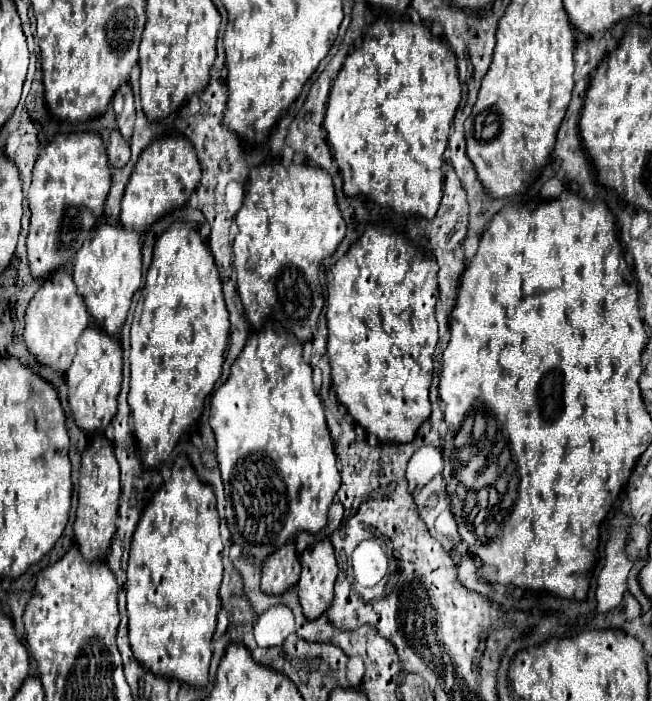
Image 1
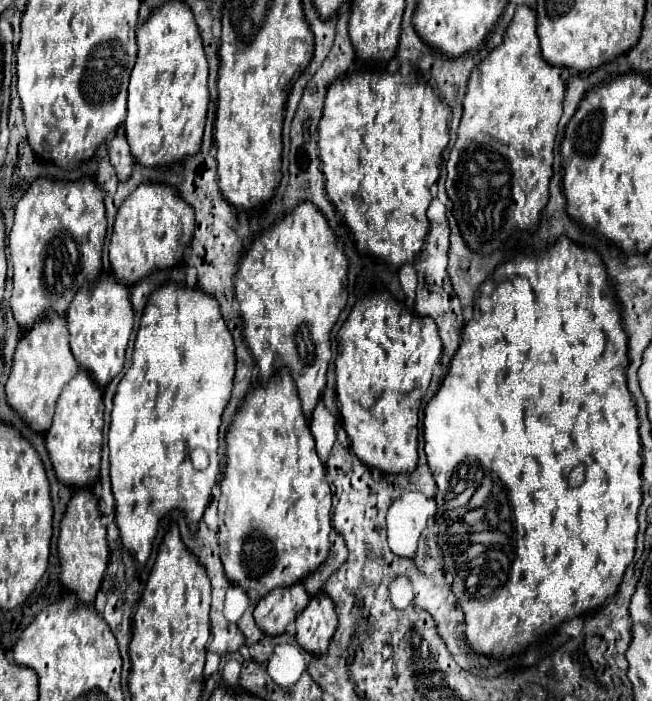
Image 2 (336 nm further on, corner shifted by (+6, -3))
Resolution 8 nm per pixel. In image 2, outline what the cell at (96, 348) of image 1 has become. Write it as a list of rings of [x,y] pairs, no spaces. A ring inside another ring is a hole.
[[[80,369],[76,377],[62,389],[52,427],[46,433],[46,447],[54,465],[56,477],[70,487],[92,487],[100,473],[102,453],[102,427],[104,427],[104,401],[102,387]]]

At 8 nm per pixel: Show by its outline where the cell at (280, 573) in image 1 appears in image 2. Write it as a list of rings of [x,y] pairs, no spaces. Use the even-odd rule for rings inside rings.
[[[302,583],[272,589],[268,595],[260,597],[254,609],[254,619],[268,635],[280,635],[286,631],[288,623],[292,623],[296,615],[304,611],[308,599],[310,595]]]

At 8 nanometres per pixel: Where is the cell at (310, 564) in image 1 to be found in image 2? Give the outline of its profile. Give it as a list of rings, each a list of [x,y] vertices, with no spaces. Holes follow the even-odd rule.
[[[326,591],[310,597],[306,609],[296,617],[296,641],[302,649],[322,655],[328,649],[330,637],[338,627],[334,601]]]

